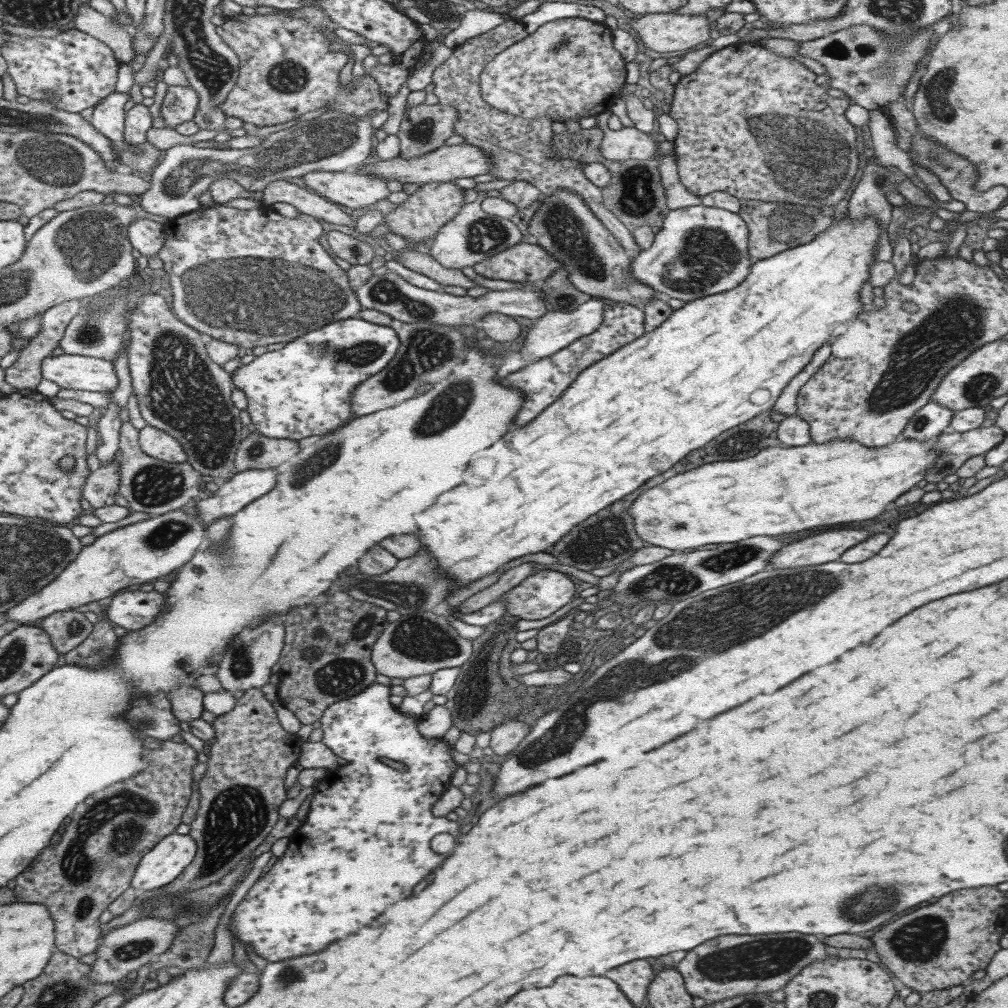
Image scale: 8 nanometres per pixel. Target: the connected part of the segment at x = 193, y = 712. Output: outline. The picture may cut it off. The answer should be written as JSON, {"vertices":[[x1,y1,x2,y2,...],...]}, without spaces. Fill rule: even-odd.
{"vertices":[[181,686,178,691,168,693,171,701,172,714,179,721,189,722,201,718,203,713,203,699,205,694,194,686]]}

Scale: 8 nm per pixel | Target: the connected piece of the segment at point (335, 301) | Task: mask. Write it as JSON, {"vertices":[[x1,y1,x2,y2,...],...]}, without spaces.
{"vertices":[[262,204,256,210,238,210,224,205,210,208,197,208,192,213,166,221,163,228,166,240,157,256,162,260,164,271,168,273,174,298,171,308,175,315,184,324,195,328,207,338,216,338,237,347,256,348,256,346,268,346,274,342,290,342,310,331,318,330,319,327,331,322,356,317,363,309,357,299,354,289,348,283,346,271,336,265,334,259,320,245,318,238,324,234,324,230,318,219,312,216,300,214,298,218,284,218,276,213,271,205]]}

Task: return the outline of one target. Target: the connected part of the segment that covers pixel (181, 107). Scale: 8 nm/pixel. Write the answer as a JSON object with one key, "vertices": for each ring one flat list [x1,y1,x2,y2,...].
{"vertices":[[168,86,162,109,160,125,176,129,181,123,192,121,199,108,199,97,190,86]]}

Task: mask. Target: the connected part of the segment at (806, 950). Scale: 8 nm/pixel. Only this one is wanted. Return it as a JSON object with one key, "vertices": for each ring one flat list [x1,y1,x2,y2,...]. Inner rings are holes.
{"vertices":[[788,932,788,934,768,934,768,936,720,936,716,940,708,940,688,952,684,960,678,964,678,970,683,976,686,990,694,997,704,998,707,1004,718,1003,748,993,770,993,783,990,786,983,814,961,827,959,827,945,818,935]]}

